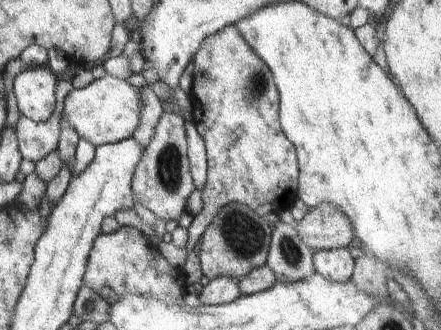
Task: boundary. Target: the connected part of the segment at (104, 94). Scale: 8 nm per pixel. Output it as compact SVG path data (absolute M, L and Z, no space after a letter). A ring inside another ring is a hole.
M106 74L94 80L87 87L71 91L65 98L62 119L78 133L80 139L90 141L94 147L118 143L132 138L133 132L140 125L142 113L141 87L132 87L127 80Z

